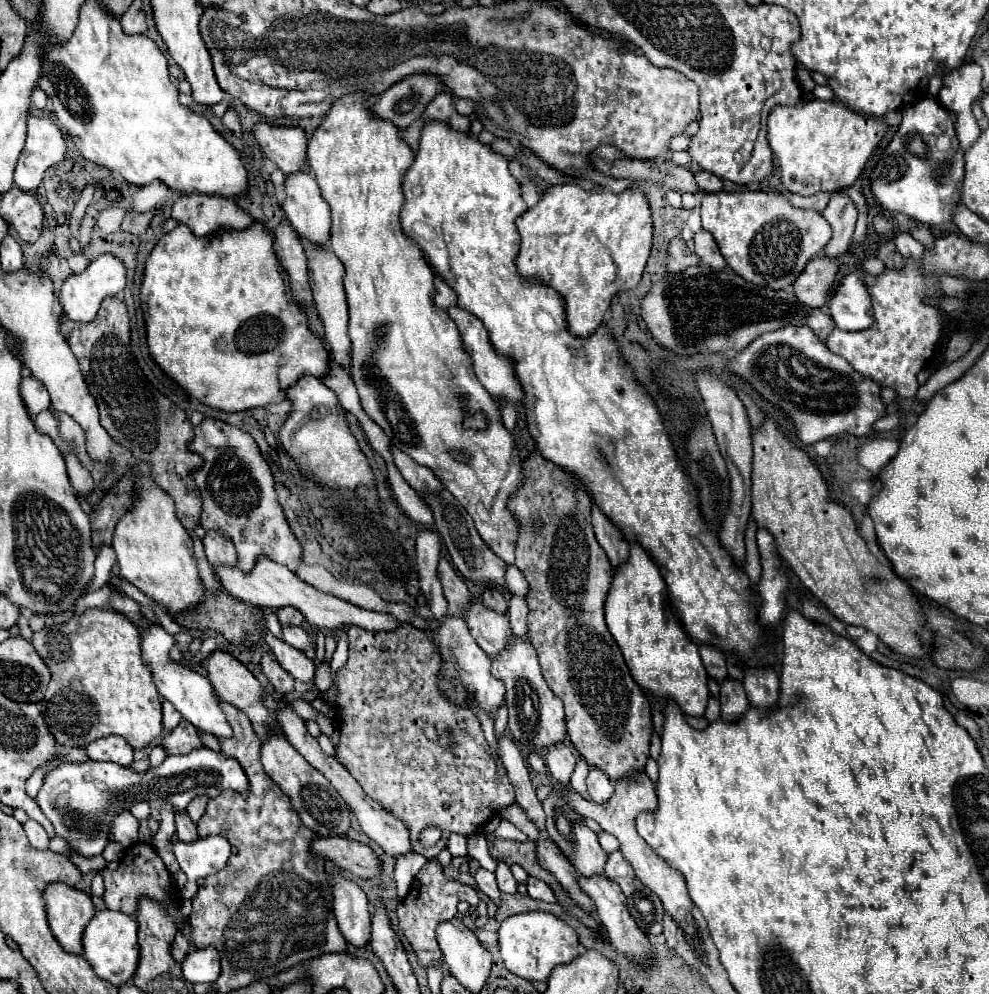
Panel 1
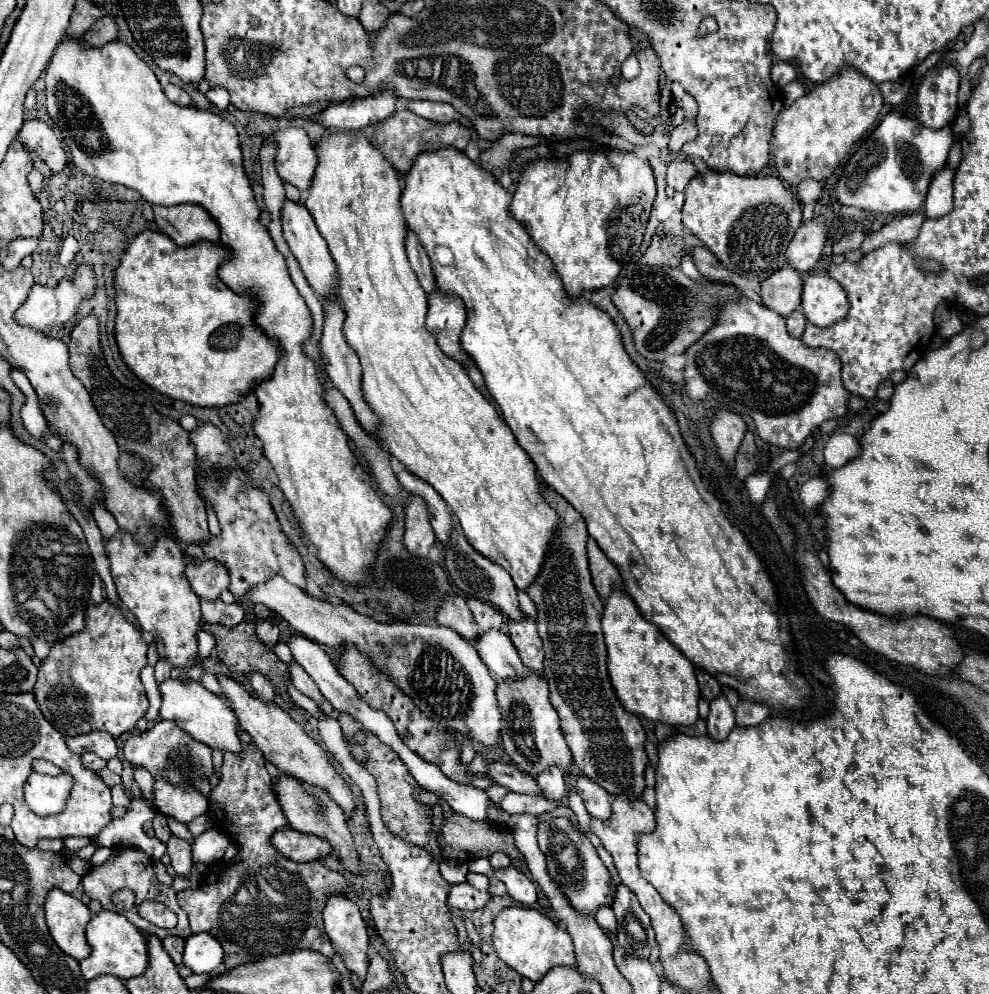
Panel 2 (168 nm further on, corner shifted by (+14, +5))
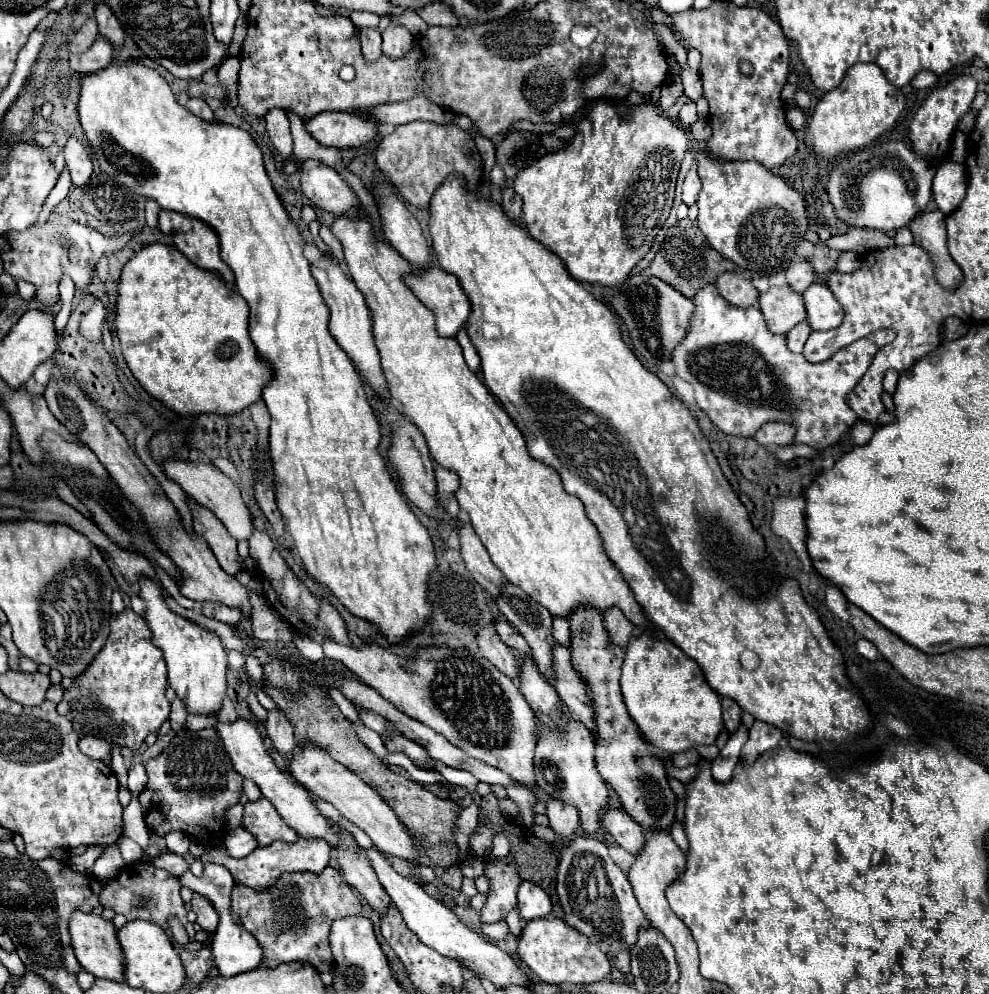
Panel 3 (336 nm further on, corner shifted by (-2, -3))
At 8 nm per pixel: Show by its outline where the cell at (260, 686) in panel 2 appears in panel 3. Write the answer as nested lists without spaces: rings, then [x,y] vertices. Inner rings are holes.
[[[274,710],[268,712],[268,722],[266,722],[266,734],[272,740],[274,748],[284,756],[284,760],[288,762],[288,758],[292,758],[296,740],[294,740],[294,730],[292,724],[288,724],[288,720],[284,718],[282,710]]]

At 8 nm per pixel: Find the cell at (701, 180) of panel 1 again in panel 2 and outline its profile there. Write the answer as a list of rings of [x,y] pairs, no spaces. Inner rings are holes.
[[[674,160],[668,164],[668,184],[674,188],[674,190],[684,190],[686,184],[698,174],[696,166],[690,162],[690,160]]]

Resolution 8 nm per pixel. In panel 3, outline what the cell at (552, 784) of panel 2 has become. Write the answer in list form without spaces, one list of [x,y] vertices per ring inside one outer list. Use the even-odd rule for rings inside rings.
[[[548,800],[546,802],[546,816],[550,828],[560,836],[562,842],[570,842],[578,830],[578,814],[574,806],[564,806],[562,802]]]

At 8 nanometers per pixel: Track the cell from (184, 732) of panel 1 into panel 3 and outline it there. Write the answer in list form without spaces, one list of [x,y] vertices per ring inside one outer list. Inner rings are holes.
[[[214,726],[198,732],[190,732],[190,730],[178,732],[168,744],[168,748],[164,748],[164,752],[158,754],[156,758],[150,758],[144,764],[144,768],[148,776],[146,792],[150,792],[152,803],[141,803],[141,795],[139,800],[146,825],[161,837],[165,837],[173,830],[190,836],[196,836],[198,832],[204,832],[204,830],[208,830],[208,834],[221,833],[225,826],[226,810],[238,802],[242,792],[244,778],[234,770],[232,760],[228,758],[224,744]],[[208,754],[220,754],[220,756],[208,756]],[[174,772],[204,772],[204,776],[208,776],[208,794],[198,790],[174,788],[174,782],[170,778],[174,776]],[[145,808],[148,808],[148,815],[145,815]]]

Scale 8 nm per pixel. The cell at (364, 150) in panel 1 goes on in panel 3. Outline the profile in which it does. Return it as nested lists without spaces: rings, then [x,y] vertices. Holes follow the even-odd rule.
[[[348,216],[334,218],[330,230],[344,246],[346,264],[354,284],[364,294],[366,306],[370,310],[372,334],[380,352],[382,372],[388,382],[390,396],[402,402],[404,414],[410,416],[412,422],[420,428],[432,458],[460,476],[460,490],[456,492],[458,504],[466,510],[492,562],[514,586],[522,588],[532,600],[548,608],[552,616],[568,618],[572,610],[578,610],[580,606],[592,606],[594,610],[600,610],[600,614],[604,614],[608,608],[620,608],[632,624],[652,632],[656,626],[644,616],[628,584],[624,578],[620,578],[618,570],[602,552],[596,526],[588,520],[580,498],[570,496],[564,490],[562,480],[552,466],[546,466],[528,454],[522,432],[514,426],[504,408],[498,406],[478,376],[466,366],[458,342],[454,338],[438,336],[432,310],[428,310],[402,280],[402,276],[410,272],[412,266],[400,258],[400,254],[396,254],[396,250],[392,250],[384,238],[374,236],[372,224],[366,216],[358,220]]]

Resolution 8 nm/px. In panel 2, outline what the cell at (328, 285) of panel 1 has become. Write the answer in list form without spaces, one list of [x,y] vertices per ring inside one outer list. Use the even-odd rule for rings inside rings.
[[[322,298],[322,306],[324,306],[324,330],[322,330],[322,340],[320,340],[320,354],[324,358],[324,368],[328,372],[328,378],[332,380],[332,384],[336,384],[336,388],[346,396],[346,400],[350,402],[360,426],[364,430],[370,430],[370,434],[376,436],[376,426],[378,426],[378,416],[366,406],[364,398],[362,398],[362,390],[360,390],[360,362],[356,352],[348,346],[344,334],[342,334],[342,324],[344,324],[344,310],[338,302],[338,298]]]

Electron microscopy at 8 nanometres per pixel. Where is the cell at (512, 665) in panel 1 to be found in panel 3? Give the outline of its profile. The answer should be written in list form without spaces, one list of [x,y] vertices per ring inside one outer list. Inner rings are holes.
[[[572,720],[572,730],[564,734],[564,738],[556,738],[552,730],[544,730],[540,726],[540,744],[536,746],[534,756],[534,770],[536,770],[536,782],[538,786],[550,796],[564,804],[572,804],[578,808],[580,814],[580,826],[582,830],[592,836],[600,832],[600,818],[602,812],[610,804],[610,790],[604,778],[596,772],[596,760],[594,760],[594,740],[580,726],[580,722]]]

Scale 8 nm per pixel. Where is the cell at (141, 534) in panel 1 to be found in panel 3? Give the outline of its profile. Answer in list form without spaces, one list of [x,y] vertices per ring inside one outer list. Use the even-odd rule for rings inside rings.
[[[144,582],[140,598],[148,606],[144,618],[148,620],[148,626],[152,630],[152,642],[164,652],[164,660],[168,666],[168,686],[186,704],[186,710],[190,714],[218,716],[218,712],[222,710],[222,702],[226,698],[226,670],[228,670],[226,650],[220,646],[220,638],[172,614],[156,582]]]

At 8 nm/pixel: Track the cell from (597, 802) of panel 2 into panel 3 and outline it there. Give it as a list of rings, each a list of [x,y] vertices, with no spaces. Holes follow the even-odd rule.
[[[616,808],[604,810],[602,826],[626,852],[638,856],[640,850],[644,848],[646,842],[644,830],[624,810],[616,810]]]

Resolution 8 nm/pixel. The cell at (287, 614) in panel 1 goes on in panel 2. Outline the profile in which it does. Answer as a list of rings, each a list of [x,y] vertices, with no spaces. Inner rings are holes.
[[[270,616],[266,620],[262,620],[258,626],[256,626],[256,634],[260,636],[260,640],[266,644],[266,646],[274,646],[280,638],[280,628],[278,628],[278,620],[276,616]]]

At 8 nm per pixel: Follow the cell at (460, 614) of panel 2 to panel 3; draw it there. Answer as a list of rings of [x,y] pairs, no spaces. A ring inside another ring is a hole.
[[[490,626],[488,630],[484,630],[484,634],[480,634],[478,638],[478,646],[480,646],[480,654],[490,660],[502,674],[506,674],[512,680],[518,680],[518,672],[520,672],[520,660],[518,656],[500,640],[500,636],[496,634],[496,630]]]

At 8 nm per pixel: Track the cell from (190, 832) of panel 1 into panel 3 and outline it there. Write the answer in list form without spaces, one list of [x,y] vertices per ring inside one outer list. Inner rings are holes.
[[[194,894],[194,898],[192,898],[192,910],[196,912],[196,916],[198,916],[196,922],[202,926],[202,930],[206,930],[208,934],[214,934],[216,926],[218,926],[218,914],[216,914],[214,906],[204,896]]]

